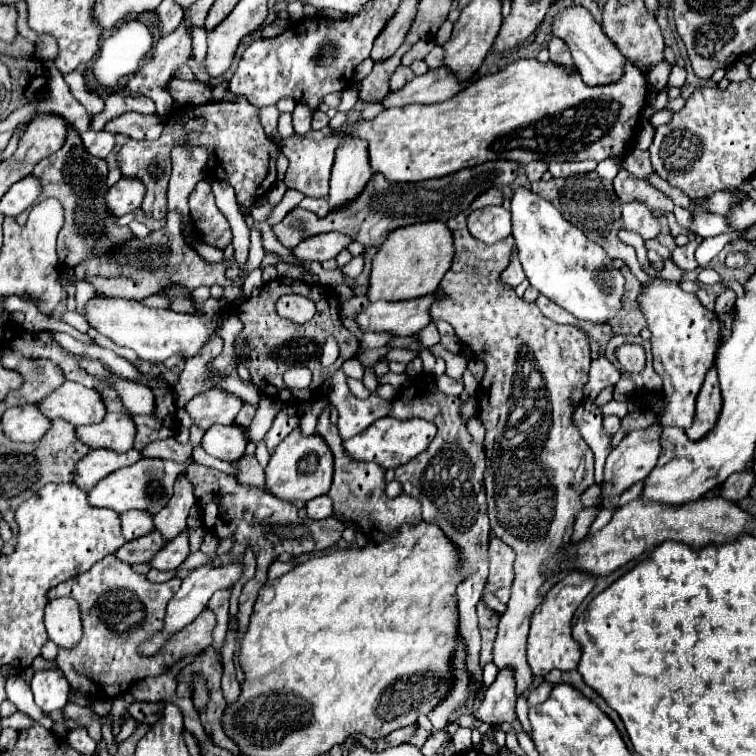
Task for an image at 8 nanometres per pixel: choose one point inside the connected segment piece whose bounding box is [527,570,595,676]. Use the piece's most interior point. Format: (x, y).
(550, 645)

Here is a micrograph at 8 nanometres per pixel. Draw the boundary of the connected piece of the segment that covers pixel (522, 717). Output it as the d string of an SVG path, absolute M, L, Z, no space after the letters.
M524 695L517 697L515 710L517 717L521 722L525 732L527 732L529 736L531 736L531 722L528 718L529 707L527 704L526 697Z

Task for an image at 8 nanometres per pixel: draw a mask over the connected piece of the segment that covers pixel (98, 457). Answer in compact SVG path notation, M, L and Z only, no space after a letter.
M91 450L87 456L83 456L83 460L79 460L79 466L75 466L73 482L81 490L89 492L99 480L103 480L111 472L123 466L131 466L141 458L141 452L137 450L129 450L125 454L117 454L113 450Z

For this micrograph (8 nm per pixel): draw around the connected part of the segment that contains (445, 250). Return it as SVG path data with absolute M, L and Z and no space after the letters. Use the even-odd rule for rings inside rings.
M425 222L419 226L405 226L401 230L393 230L373 258L367 290L369 302L375 300L397 302L433 294L443 274L449 270L451 258L453 258L451 232L443 222Z

